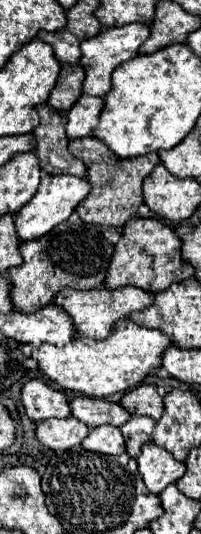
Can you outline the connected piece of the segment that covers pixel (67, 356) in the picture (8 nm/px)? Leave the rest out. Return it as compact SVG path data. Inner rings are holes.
M122 319L116 325L116 331L112 331L110 339L76 339L64 347L40 345L32 357L40 363L40 371L62 389L80 391L90 397L108 397L112 393L136 387L154 369L162 367L162 355L168 347L172 347L172 339L168 335L156 329L140 327L132 319Z

